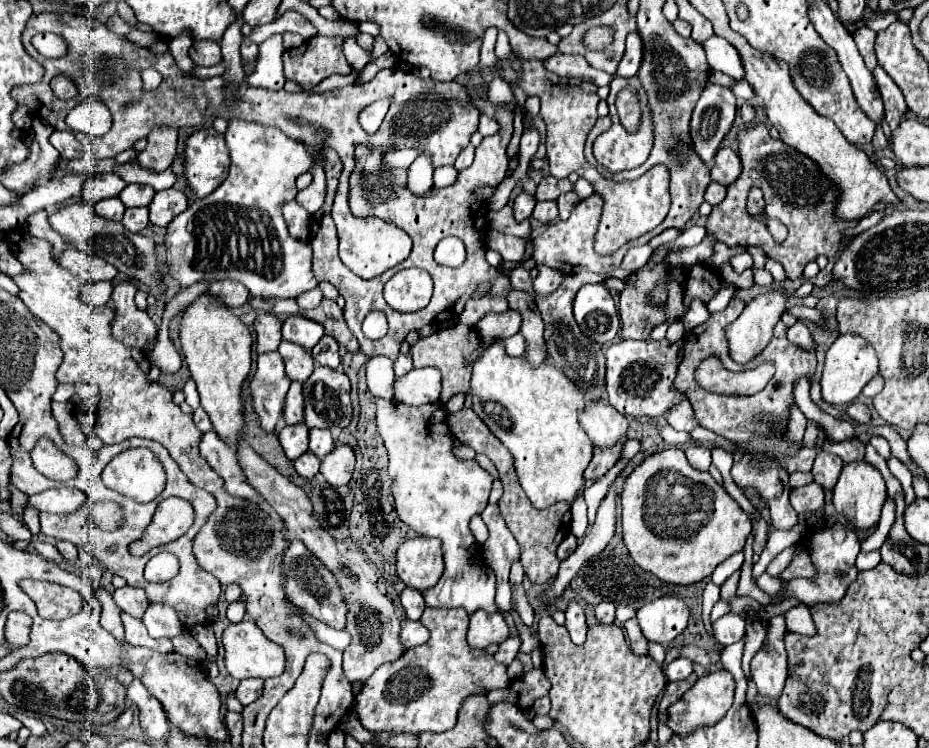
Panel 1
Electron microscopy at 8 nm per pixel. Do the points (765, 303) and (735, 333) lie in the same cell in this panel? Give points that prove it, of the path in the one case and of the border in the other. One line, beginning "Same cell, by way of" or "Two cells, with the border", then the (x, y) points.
Same cell, by way of (749, 318)

